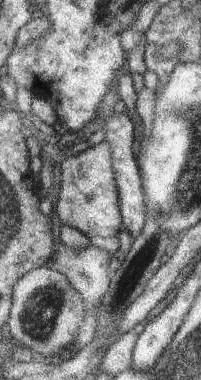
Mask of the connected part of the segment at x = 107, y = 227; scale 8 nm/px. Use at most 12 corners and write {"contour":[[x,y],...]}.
{"contour":[[110,142],[63,162],[55,203],[88,238],[120,236],[122,192]]}

